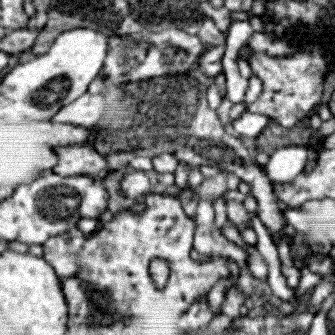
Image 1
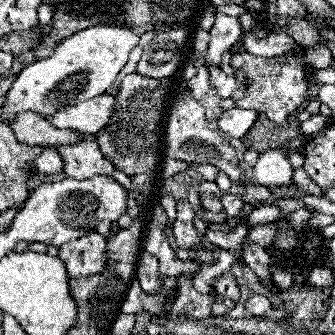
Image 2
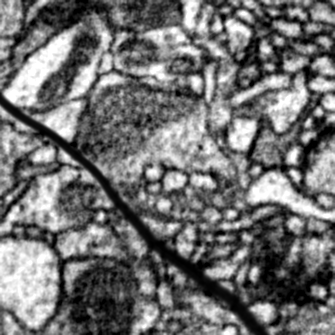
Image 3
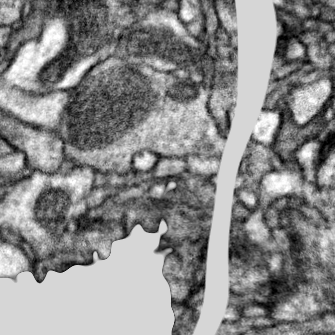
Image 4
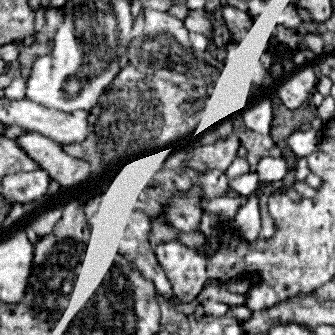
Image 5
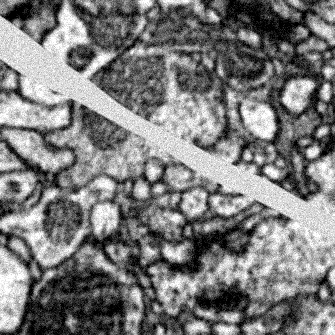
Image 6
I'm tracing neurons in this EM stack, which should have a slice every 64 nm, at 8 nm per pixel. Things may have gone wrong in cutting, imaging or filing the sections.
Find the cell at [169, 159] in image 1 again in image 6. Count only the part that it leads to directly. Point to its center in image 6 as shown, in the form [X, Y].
[153, 170]

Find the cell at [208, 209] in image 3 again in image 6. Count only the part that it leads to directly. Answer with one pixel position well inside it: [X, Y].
[194, 204]

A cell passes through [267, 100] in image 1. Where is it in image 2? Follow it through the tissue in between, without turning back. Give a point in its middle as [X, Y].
[277, 88]

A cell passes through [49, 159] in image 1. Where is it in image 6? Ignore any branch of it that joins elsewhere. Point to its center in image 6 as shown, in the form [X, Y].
[14, 187]

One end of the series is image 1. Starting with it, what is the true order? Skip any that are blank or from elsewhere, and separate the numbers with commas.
1, 2, 3, 4, 5, 6

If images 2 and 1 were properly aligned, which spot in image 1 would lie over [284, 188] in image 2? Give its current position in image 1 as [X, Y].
[294, 190]

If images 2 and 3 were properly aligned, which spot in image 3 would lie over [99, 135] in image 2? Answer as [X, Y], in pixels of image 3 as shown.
[80, 139]

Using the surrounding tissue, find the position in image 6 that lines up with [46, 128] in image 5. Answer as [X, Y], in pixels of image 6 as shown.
[36, 125]

